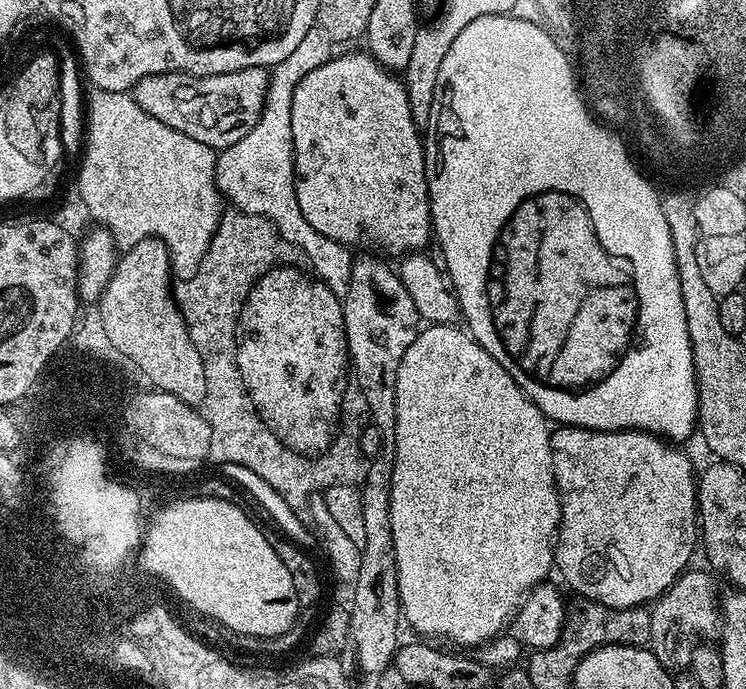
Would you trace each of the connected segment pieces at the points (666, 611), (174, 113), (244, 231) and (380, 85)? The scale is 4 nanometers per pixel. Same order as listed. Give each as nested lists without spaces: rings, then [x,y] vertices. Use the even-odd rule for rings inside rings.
[[[693,570],[685,571],[684,575],[680,577],[679,580],[675,580],[673,584],[668,588],[667,592],[664,593],[663,596],[660,597],[659,600],[655,601],[651,605],[650,611],[652,617],[650,618],[650,634],[648,635],[648,644],[650,645],[650,651],[658,658],[658,662],[663,668],[667,668],[669,670],[684,670],[689,667],[692,663],[692,650],[696,647],[697,644],[701,643],[704,631],[707,630],[708,627],[711,626],[712,623],[717,623],[718,620],[718,596],[716,600],[716,588],[711,584],[710,581],[707,580],[706,577],[703,576],[700,572],[692,572]]]
[[[247,68],[213,76],[163,72],[138,81],[134,99],[138,106],[142,106],[142,110],[146,110],[146,114],[158,118],[158,122],[186,134],[186,138],[194,138],[194,142],[223,150],[246,138],[246,134],[258,126],[268,93],[269,75],[267,68]]]
[[[239,210],[225,211],[220,217],[220,226],[216,231],[215,238],[208,248],[210,263],[199,267],[202,269],[194,273],[185,284],[177,283],[174,288],[174,295],[180,313],[184,315],[190,338],[194,342],[194,346],[198,346],[198,354],[202,354],[202,366],[206,370],[206,398],[202,405],[202,411],[206,422],[210,426],[209,457],[213,461],[216,459],[217,465],[220,466],[233,464],[236,461],[236,448],[240,448],[240,463],[238,466],[246,466],[246,470],[256,468],[254,474],[258,474],[258,478],[263,478],[265,482],[272,480],[272,468],[284,468],[284,472],[280,472],[280,476],[276,476],[276,484],[280,484],[280,488],[288,488],[288,492],[292,492],[292,484],[300,484],[300,480],[304,480],[304,476],[296,476],[296,472],[292,472],[292,468],[296,468],[296,464],[300,464],[300,459],[304,457],[304,453],[287,448],[273,434],[268,423],[256,413],[256,407],[249,402],[248,390],[244,386],[244,380],[240,376],[240,367],[236,361],[242,306],[246,302],[250,290],[262,275],[260,260],[300,262],[296,260],[303,261],[305,259],[304,252],[298,246],[287,242],[276,244],[276,240],[278,241],[277,233],[272,225],[265,221],[263,216],[249,216],[248,213]],[[212,404],[238,404],[240,406],[238,408],[212,408]],[[228,424],[232,424],[232,428],[236,428],[236,432],[228,432]]]
[[[364,50],[348,52],[345,56],[333,55],[331,60],[318,66],[318,70],[310,70],[310,74],[306,74],[306,78],[302,78],[302,82],[298,82],[298,86],[294,90],[290,124],[292,130],[292,167],[296,169],[298,208],[302,210],[302,218],[306,218],[306,222],[310,222],[310,226],[314,230],[318,230],[318,234],[349,246],[373,244],[374,247],[381,248],[385,252],[383,255],[388,258],[391,258],[390,256],[403,258],[429,247],[434,233],[430,202],[428,201],[428,180],[424,176],[424,142],[421,129],[414,122],[407,87],[397,73],[389,72]]]

